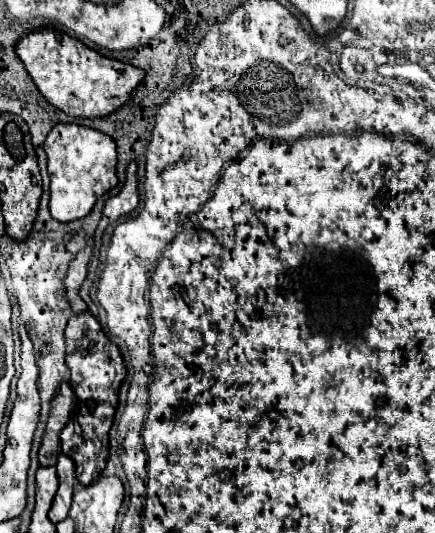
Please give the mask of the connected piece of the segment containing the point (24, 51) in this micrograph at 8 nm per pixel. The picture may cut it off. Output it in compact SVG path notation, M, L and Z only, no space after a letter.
M44 28L24 36L16 46L18 58L24 62L40 94L58 110L74 118L106 118L120 110L132 92L144 82L142 68L110 60L88 48L76 38L52 28Z

